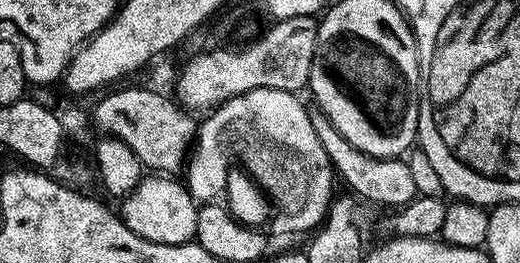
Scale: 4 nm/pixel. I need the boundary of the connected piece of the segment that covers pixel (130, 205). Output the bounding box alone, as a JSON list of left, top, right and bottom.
[120,176,199,244]

